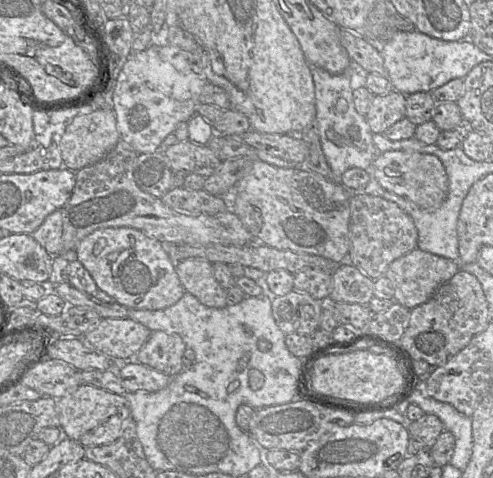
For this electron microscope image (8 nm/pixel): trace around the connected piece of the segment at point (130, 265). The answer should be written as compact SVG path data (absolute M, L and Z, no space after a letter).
M131 227L95 230L78 244L75 258L87 269L99 290L128 309L162 310L174 305L186 292L167 246Z

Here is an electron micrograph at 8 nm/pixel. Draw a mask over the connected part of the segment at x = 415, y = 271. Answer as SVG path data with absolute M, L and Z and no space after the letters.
M415 248L402 257L394 260L385 275L394 287L394 301L412 309L425 303L435 291L449 281L460 269L460 263L451 259Z

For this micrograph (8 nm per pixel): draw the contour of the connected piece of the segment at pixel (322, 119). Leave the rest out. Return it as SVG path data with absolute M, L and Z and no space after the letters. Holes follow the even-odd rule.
M309 65L309 67L315 89L315 125L323 153L334 177L340 181L342 174L350 168L360 168L366 171L372 166L379 152L373 143L373 132L366 118L360 115L354 106L353 89L351 88L351 66L341 74L331 74L315 65ZM340 99L345 99L348 103L348 109L345 113L339 113L336 110L336 104ZM352 126L359 128L359 140L360 143L365 145L365 150L359 150L350 140L349 129Z

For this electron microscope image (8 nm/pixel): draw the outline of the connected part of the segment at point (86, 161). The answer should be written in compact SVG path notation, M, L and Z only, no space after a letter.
M94 110L90 114L76 116L67 125L59 141L63 166L73 172L100 161L120 140L116 117L112 110Z

